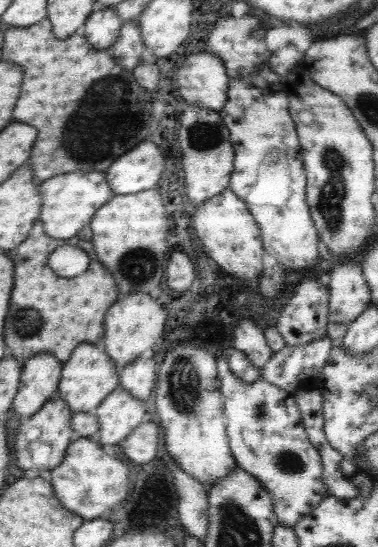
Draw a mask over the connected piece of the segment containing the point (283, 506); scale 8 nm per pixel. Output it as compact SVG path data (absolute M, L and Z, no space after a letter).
M224 352L218 356L217 372L232 457L238 467L256 477L260 484L268 489L268 493L272 493L272 510L276 513L277 521L294 528L296 521L310 513L312 508L317 507L322 498L330 495L324 484L320 454L308 439L294 396L270 382L265 382L262 378L251 384L243 382L230 370L228 354Z

